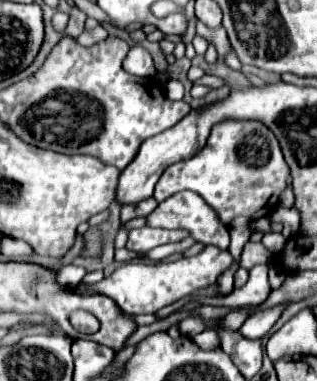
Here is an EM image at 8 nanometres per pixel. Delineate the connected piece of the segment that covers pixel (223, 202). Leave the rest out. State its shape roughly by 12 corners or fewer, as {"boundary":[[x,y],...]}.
{"boundary":[[221,121],[155,199],[195,191],[221,223],[267,217],[289,167],[259,121]]}

